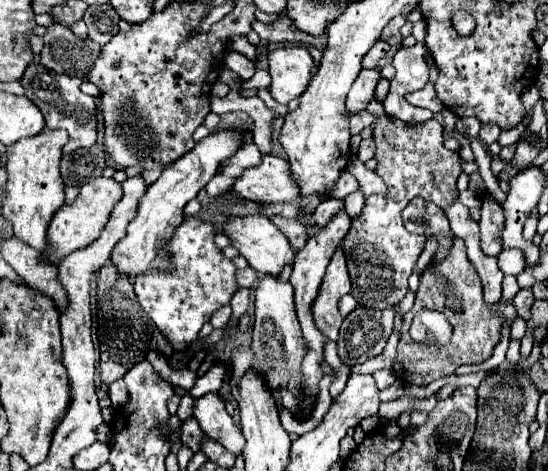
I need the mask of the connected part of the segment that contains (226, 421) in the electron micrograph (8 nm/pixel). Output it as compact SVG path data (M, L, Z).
M207 393L199 397L193 405L193 417L207 437L221 443L227 451L241 455L243 451L243 433L233 423L225 411L225 403L219 393Z

